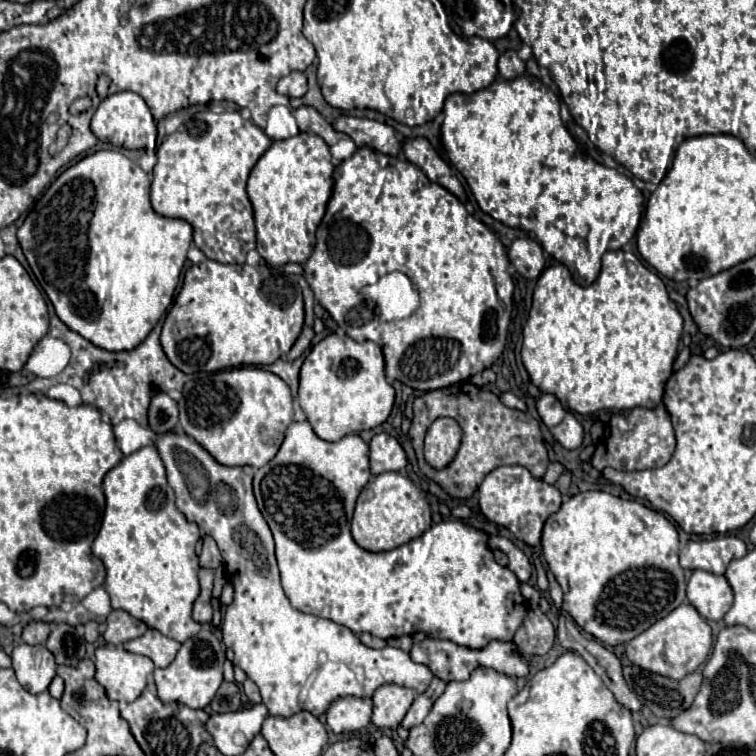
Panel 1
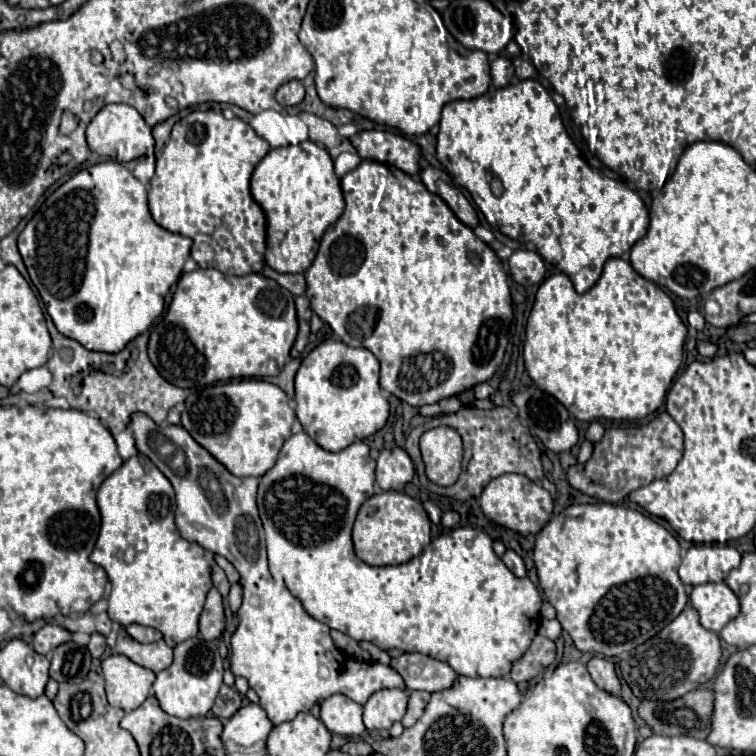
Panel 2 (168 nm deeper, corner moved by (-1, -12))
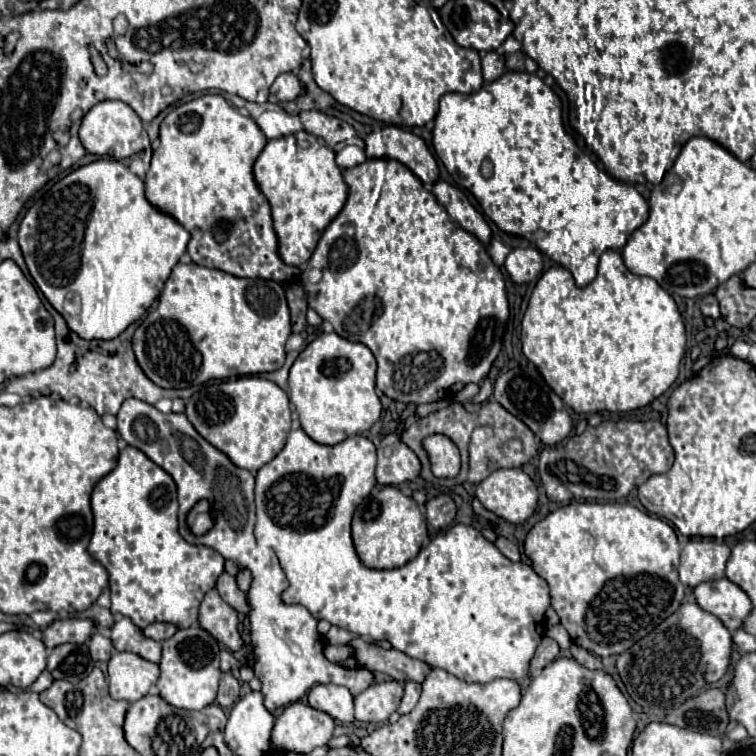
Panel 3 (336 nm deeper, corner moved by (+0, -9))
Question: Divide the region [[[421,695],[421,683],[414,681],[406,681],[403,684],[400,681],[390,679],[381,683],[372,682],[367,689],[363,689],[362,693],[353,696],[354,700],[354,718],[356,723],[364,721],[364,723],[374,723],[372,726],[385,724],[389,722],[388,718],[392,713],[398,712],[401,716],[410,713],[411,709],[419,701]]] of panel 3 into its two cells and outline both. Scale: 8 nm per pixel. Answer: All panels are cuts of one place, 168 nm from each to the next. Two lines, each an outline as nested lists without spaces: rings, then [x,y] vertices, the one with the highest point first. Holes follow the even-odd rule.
[[[400,681],[372,682],[362,693],[353,696],[356,723],[364,721],[376,726],[389,722],[388,718],[398,710],[402,696],[403,684]]]
[[[406,681],[403,683],[403,696],[400,701],[400,706],[398,706],[397,712],[402,716],[406,713],[410,713],[411,709],[419,701],[421,695],[421,683],[416,683],[414,681]]]

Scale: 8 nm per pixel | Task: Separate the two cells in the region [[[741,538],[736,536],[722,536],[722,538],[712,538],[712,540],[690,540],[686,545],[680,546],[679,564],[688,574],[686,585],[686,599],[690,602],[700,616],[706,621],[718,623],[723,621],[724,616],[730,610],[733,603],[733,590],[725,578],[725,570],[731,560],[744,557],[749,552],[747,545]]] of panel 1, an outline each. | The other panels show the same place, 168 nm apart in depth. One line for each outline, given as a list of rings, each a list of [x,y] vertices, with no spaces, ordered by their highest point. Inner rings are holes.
[[[722,536],[712,540],[690,540],[680,546],[679,564],[686,573],[705,570],[711,574],[725,575],[731,560],[744,557],[749,552],[747,545],[736,536]]]
[[[705,570],[689,572],[686,583],[686,599],[706,621],[718,623],[730,610],[733,590],[725,575],[716,575]]]

